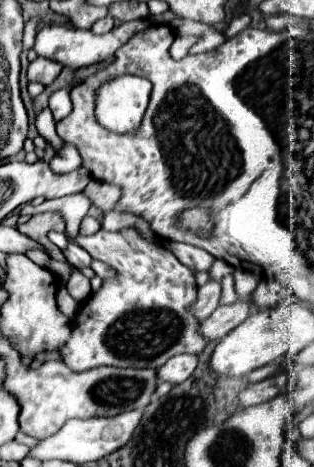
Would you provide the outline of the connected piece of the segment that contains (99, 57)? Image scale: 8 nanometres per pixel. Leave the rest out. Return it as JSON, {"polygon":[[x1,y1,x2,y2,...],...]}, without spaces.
{"polygon":[[134,20,130,22,123,22,119,24,117,28,113,28,111,32,103,34,103,36,97,36,93,34,91,30,77,30,77,28,67,28,67,26,59,26,59,24,53,24,53,26,43,26,39,32,37,32,37,38,35,38,35,46,33,50,43,56,43,58,49,58,53,62,59,62,63,64,65,68,71,68,71,70,79,70,79,68,87,68,91,64,99,64,99,62,105,62,105,60,113,60,115,58,115,52,123,46,135,34,135,32,141,32,151,25,147,20]]}

